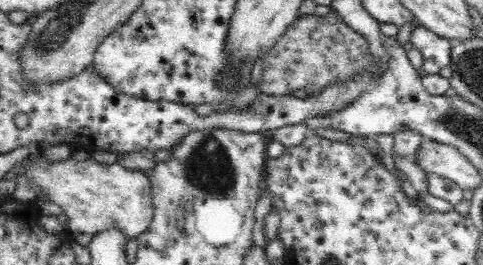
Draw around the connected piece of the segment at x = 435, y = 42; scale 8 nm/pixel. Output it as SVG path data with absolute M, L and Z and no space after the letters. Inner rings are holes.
M416 27L412 34L413 44L422 52L424 70L428 75L439 74L452 61L453 42L425 27Z

